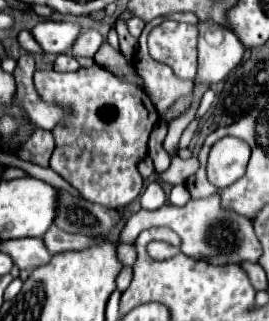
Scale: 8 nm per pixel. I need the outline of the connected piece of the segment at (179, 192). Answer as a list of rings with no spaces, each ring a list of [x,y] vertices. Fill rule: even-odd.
[[[183,184],[174,186],[169,196],[169,202],[175,206],[186,205],[190,199],[191,196]]]

